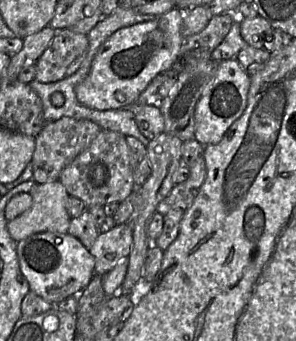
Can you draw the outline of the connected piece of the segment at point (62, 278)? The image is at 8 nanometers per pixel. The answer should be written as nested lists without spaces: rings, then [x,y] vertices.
[[[36,233],[17,242],[16,252],[30,291],[53,305],[70,296],[78,296],[95,274],[94,257],[78,239],[68,233]]]

